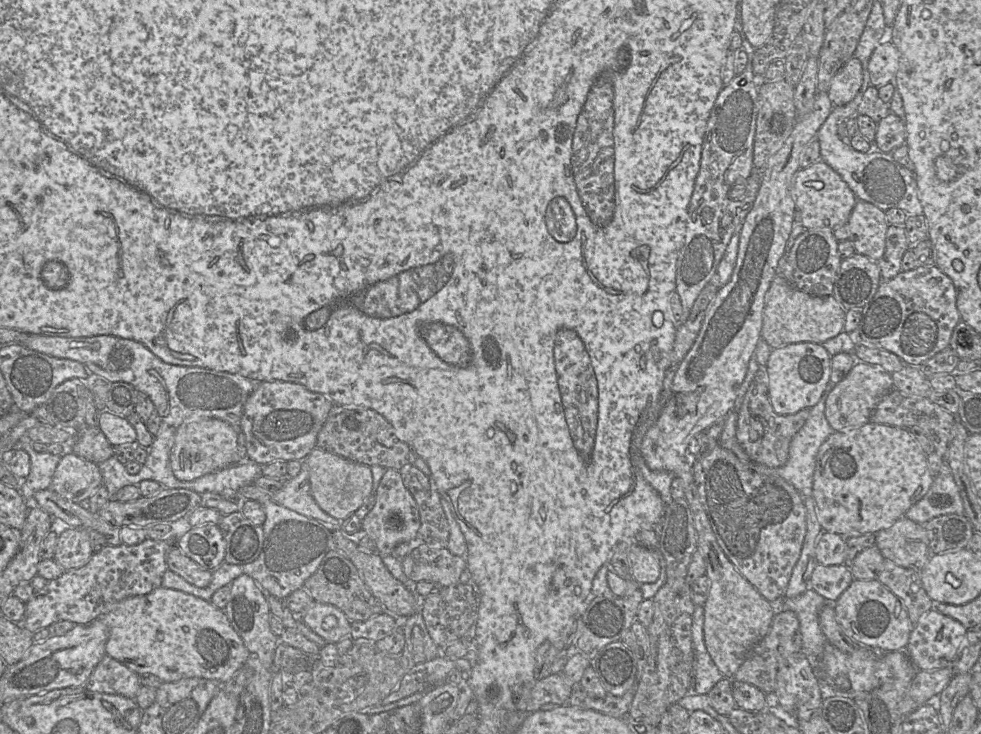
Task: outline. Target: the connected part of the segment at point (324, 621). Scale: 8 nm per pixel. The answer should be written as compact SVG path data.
M313 602L300 619L328 643L337 643L350 635L350 620L332 604Z

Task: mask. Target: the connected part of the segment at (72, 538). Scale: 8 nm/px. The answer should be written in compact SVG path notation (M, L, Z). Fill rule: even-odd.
M69 527L53 531L58 533L53 560L65 571L83 567L94 555L88 530Z

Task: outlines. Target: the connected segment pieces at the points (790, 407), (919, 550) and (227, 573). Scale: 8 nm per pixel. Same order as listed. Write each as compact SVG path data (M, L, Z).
M813 342L791 343L773 349L766 369L769 377L769 396L774 411L780 415L790 415L815 406L830 381L831 357L822 344Z
M905 516L876 533L876 546L885 559L919 571L933 555L924 526Z
M302 461L302 468L297 476L288 478L279 490L272 493L272 500L260 503L266 514L265 522L262 524L264 543L261 553L253 562L242 565L223 563L212 571L212 580L205 588L196 587L167 569L161 587L179 590L206 601L210 601L218 589L230 585L243 574L253 578L267 596L279 599L284 599L293 591L302 588L325 555L333 550L331 533L339 528L343 519L325 513L313 499L305 461Z

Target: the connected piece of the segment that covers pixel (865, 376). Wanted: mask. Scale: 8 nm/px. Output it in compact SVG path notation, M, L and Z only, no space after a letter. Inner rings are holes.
M856 362L850 372L835 385L825 403L825 416L836 432L848 431L868 423L872 413L893 388L891 374L865 362Z

